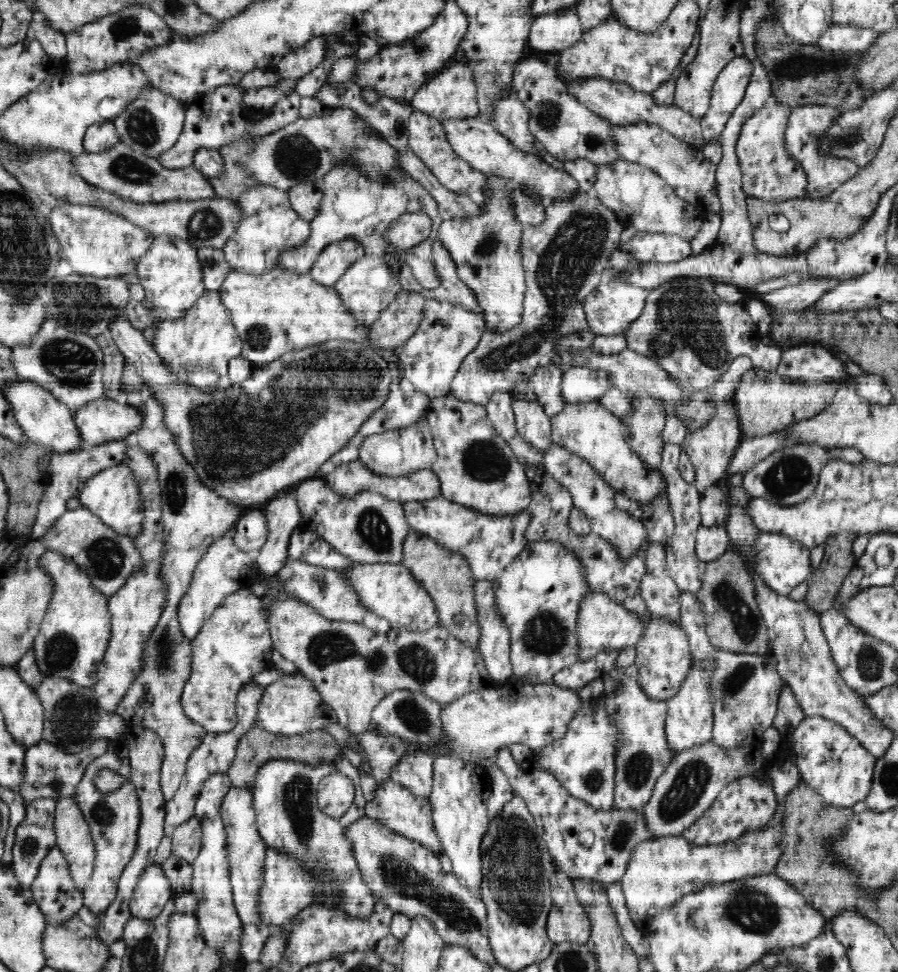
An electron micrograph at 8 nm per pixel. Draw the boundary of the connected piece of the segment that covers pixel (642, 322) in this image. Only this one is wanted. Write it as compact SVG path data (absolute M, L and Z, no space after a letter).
M676 277L649 290L642 314L622 333L628 349L654 360L658 366L670 373L670 379L674 379L678 387L686 393L712 388L718 377L728 370L738 356L748 356L754 366L775 372L782 352L782 348L775 344L766 346L762 342L763 335L758 332L745 307L722 300L714 290L714 281L708 277Z

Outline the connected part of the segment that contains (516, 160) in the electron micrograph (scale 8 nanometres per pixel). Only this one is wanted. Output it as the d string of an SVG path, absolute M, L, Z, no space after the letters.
M478 116L467 119L442 119L440 120L452 150L470 166L488 175L500 175L512 182L513 186L528 187L543 202L556 199L567 201L571 199L579 188L577 180L568 173L560 172L550 166L536 154L526 154L518 150L505 136L502 136L489 121Z

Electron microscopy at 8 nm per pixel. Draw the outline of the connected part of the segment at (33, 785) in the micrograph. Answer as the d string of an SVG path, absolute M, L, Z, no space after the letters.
M43 738L40 739L34 746L25 749L24 778L22 786L18 788L18 795L24 802L73 796L88 764L104 754L110 741L108 738L95 740L90 747L77 753L70 753Z

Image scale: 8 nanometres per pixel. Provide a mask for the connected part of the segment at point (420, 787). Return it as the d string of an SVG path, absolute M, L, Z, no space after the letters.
M426 751L404 755L390 771L390 781L402 784L412 794L426 798L433 785L433 758Z

